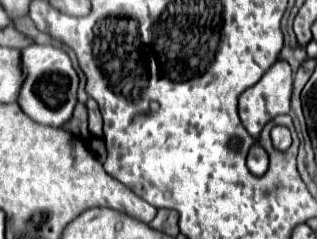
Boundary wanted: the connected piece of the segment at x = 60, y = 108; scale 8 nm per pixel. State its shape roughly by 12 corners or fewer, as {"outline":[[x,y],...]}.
{"outline":[[54,45],[22,49],[22,111],[54,127],[72,117],[78,75]]}

